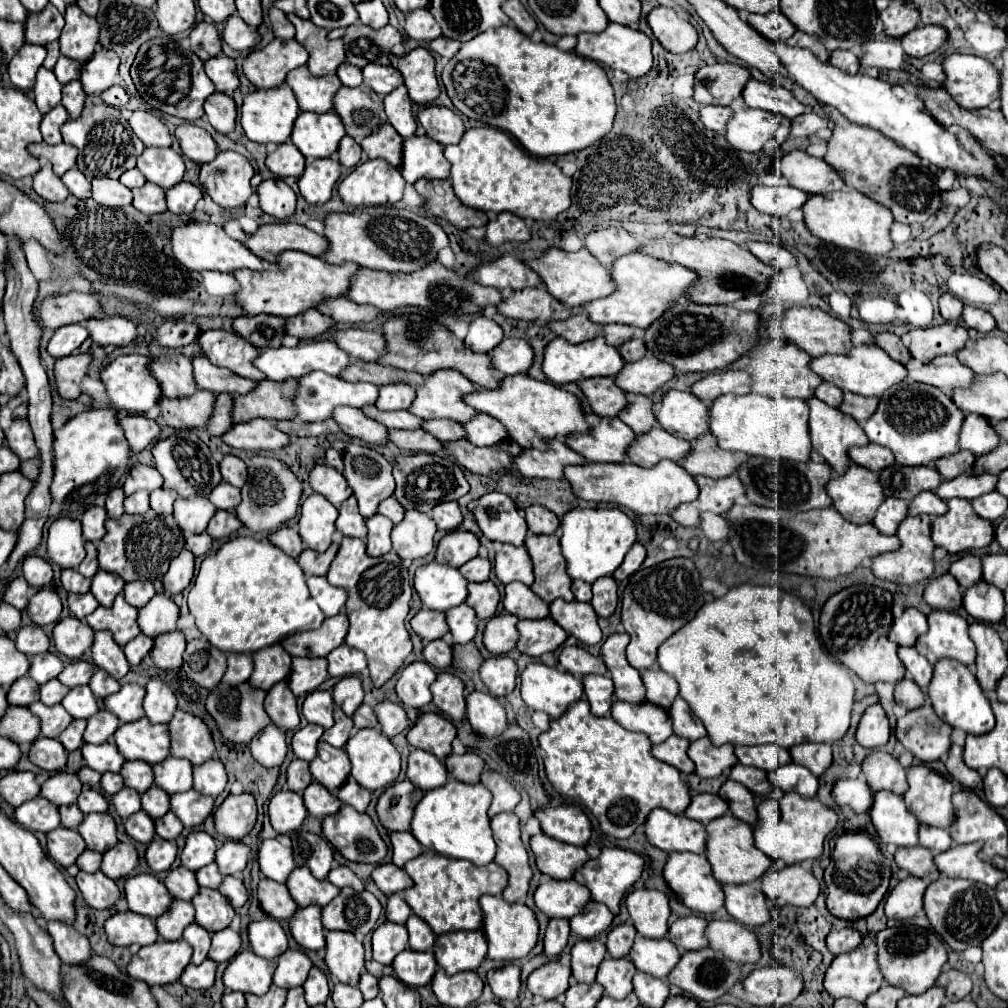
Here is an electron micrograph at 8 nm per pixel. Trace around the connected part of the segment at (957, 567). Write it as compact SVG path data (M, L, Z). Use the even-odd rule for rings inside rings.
M966 554L960 560L952 562L950 566L950 574L958 580L960 588L966 590L972 584L976 584L982 578L982 568L980 568L980 556L974 554Z

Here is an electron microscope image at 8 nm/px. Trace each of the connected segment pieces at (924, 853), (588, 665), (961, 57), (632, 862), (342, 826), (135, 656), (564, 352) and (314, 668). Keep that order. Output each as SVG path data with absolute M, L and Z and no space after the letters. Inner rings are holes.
M914 846L914 848L898 848L896 854L896 864L904 870L908 870L912 876L934 882L938 880L940 872L934 864L934 854L932 850L924 848L924 846Z
M566 646L560 652L560 664L566 672L574 676L586 676L586 674L606 674L606 664L600 656L592 656L588 650L580 646Z
M950 54L942 62L946 80L944 88L950 92L950 96L964 108L986 108L992 100L1000 96L1000 72L988 62L986 58L980 56L966 56L966 54Z
M604 848L600 858L594 858L594 860L588 860L576 874L574 874L574 880L584 884L592 898L596 902L602 902L610 908L612 914L618 914L620 910L620 900L624 898L624 894L634 886L634 882L640 880L644 872L644 858L632 850L624 850L624 848Z
M342 806L336 816L326 816L322 834L350 862L380 864L388 852L370 816L356 812L352 806Z
M138 634L134 640L130 640L126 646L124 646L124 654L126 654L126 660L136 666L142 662L142 658L152 650L154 646L154 640L144 636L144 634Z
M602 336L580 344L570 344L570 342L564 342L562 338L554 338L544 348L542 372L552 384L570 384L570 382L580 382L594 376L616 376L622 370L622 366L624 366L624 360L618 348L606 344Z
M292 658L288 686L296 696L314 692L326 678L326 658Z

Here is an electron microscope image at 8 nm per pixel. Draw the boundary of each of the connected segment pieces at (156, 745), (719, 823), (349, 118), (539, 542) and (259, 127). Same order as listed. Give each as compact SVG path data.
M148 718L122 724L114 742L126 760L144 760L158 764L170 754L170 736L166 724L152 724Z
M730 812L712 820L706 826L710 838L706 844L706 858L712 864L712 872L714 878L722 884L746 884L752 882L756 878L762 878L766 874L766 870L770 868L772 860L768 860L768 856L764 856L754 840L752 840L752 826L744 824L744 820L736 820L736 816L732 816Z
M366 84L356 88L342 86L334 96L334 110L342 118L346 134L360 142L362 138L376 132L382 124L386 124L382 100L384 96L372 92L372 88Z
M532 534L524 540L524 546L528 548L534 564L536 580L530 586L532 592L536 592L548 604L556 598L564 598L566 602L574 600L574 594L570 590L572 578L566 574L566 560L562 556L558 536Z
M282 84L278 88L272 88L272 90L254 90L254 92L244 96L242 128L244 128L246 136L252 142L258 142L258 144L268 144L268 142L284 144L292 134L298 112L300 112L300 108L296 104L294 92L286 84Z

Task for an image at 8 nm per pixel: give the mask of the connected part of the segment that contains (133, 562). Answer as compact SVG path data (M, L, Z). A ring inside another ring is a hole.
M152 510L144 514L122 514L116 520L106 520L106 536L98 542L98 564L106 572L122 576L124 582L152 580L166 574L168 564L182 548L184 536L172 514L160 516Z

